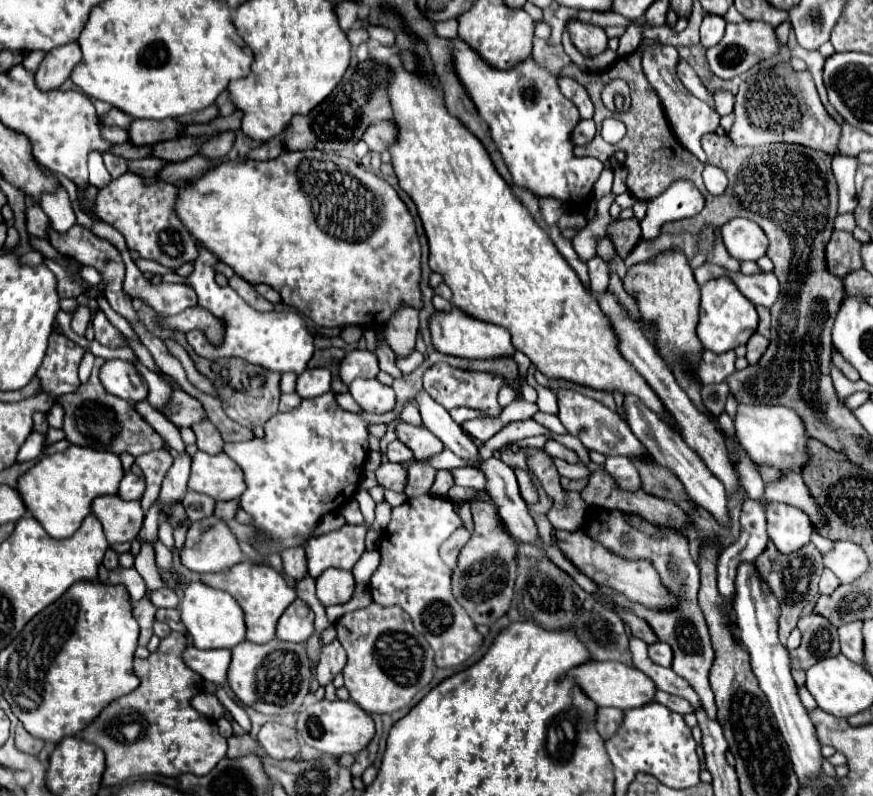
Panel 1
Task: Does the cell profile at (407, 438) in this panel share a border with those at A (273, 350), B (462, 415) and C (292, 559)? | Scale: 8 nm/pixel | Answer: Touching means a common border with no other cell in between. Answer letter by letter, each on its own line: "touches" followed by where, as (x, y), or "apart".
A: apart
B: apart
C: apart

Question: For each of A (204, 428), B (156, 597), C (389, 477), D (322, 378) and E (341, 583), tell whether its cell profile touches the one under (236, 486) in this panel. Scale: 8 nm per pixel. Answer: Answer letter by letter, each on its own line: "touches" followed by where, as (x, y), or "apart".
A: touches (209, 453)
B: apart
C: apart
D: apart
E: apart

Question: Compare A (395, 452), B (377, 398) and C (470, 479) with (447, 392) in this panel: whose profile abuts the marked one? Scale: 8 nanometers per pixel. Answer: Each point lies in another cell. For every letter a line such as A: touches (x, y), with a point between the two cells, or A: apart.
A: apart
B: apart
C: apart

